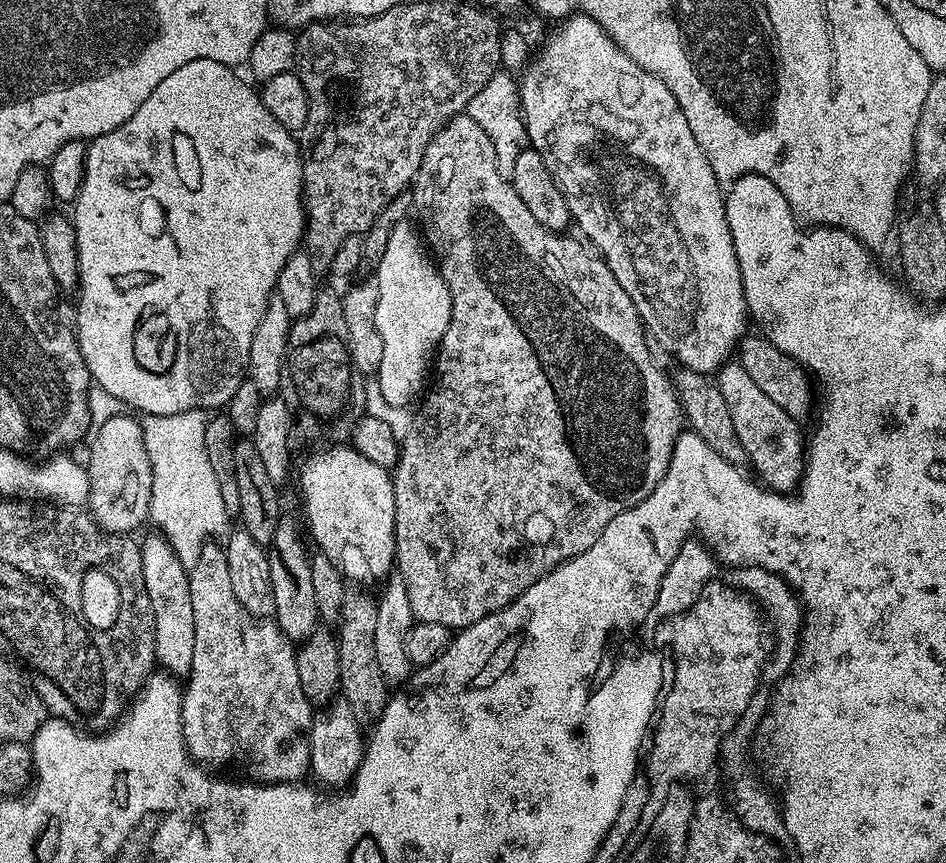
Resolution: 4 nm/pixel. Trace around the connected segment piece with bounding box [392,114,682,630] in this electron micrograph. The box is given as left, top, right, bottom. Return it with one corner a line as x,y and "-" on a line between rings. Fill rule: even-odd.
461,114
455,116
449,124
444,124
439,128
432,136
432,141
426,146
424,161
418,170
410,191
413,196
415,215
420,215
420,220
424,223
424,228
422,227
423,239
426,241
431,255
438,261
440,275
444,277
446,286
450,290
452,317
450,318
450,326
446,326
446,334
442,334
440,346
434,353
432,389
430,389
430,384
430,387
427,389
427,392
429,391
428,397
426,397
427,392
423,397
423,400
425,399
424,405
417,410
416,417
413,418
412,425
408,428
408,433
405,436
403,433
400,458
397,460
395,469
392,472
394,510
396,511
394,514
394,522
396,523
396,562
394,568
401,578
404,579
406,594
410,596
410,610
417,621
439,622
441,626
459,630
461,628
469,628
474,622
478,622
482,618
502,610
507,604
514,602
526,590
530,590
530,586
534,586
534,582
538,582
538,578
542,578
548,572
553,572
565,560
573,560
578,554
590,550
590,546
594,546
594,542
598,542
602,530
606,530
606,526
610,526
610,522
614,522
614,518
618,518
618,514
622,514
628,508
638,506
638,502
645,500
656,489
658,482
662,482
662,478
666,474
670,458
672,457
672,450
682,431
682,413
680,400
676,396
673,381
669,379
666,373
655,367
650,359
650,351
647,350
646,342
644,341
646,329
638,314
638,310
634,306
634,302
630,298
630,294
626,294
626,290
622,290
622,286
618,282
618,278
614,278
610,266
587,243
581,242
579,239
577,239
578,241
571,240
568,234
546,230
546,226
538,226
538,221
530,215
530,210
526,210
526,205
522,203
522,198
518,198
518,194
513,190
511,183
498,172
494,143
486,136
485,130
482,130
480,125
474,122
474,118
467,114

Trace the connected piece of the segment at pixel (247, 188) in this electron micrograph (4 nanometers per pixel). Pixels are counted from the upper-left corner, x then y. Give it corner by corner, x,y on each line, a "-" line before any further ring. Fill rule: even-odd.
199,60
198,62
186,62
186,66
174,70
174,74
170,74
170,78
162,78
162,82
158,82
158,86
150,94
150,98
146,98
146,102
142,102
142,106
138,106
138,110
134,110
134,114
130,118
126,118
126,122
122,122
122,126
118,126
110,134
102,134
88,144
82,190
70,212
70,219
73,226
76,227
76,249
78,250
78,270
80,271
78,285
80,297
76,300
74,331
82,350
82,358
88,367
88,375
94,381
95,387
106,390
106,394
114,394
114,398
118,398
121,405
128,407
129,404
130,407
137,408
137,410
132,410
144,416
169,416
183,412
209,410
208,408
220,410
227,406
230,398
234,398
234,390
238,390
238,386
246,378
250,342
254,338
254,330
258,330
258,322
262,322
262,314
266,314
266,306
274,298
278,274
293,252
301,247
304,238
304,158
301,145
298,143
297,137
287,128
283,128
274,118
274,114
270,114
270,110
266,110
261,93
252,92
251,86
243,84
232,72
235,71
227,64
219,64
213,60

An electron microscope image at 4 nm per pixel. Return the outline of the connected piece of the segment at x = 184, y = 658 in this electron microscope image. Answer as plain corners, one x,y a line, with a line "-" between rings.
153,534
139,541
142,554
142,578
154,610
154,646
157,665
173,678
186,678
194,662
194,606
190,602
189,569
174,554
164,536

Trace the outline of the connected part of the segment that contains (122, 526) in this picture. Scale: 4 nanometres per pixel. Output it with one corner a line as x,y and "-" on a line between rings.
121,414
110,418
98,425
90,436
92,445
86,459
87,507
92,519
106,532
135,533
135,528
149,519
152,510
152,467
146,454
144,426
132,416

